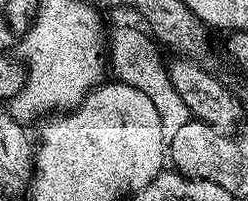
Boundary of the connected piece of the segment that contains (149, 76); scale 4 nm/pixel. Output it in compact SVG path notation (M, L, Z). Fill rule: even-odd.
M118 26L108 34L108 66L114 72L113 77L122 83L130 84L132 88L145 93L154 103L154 108L161 117L165 139L172 139L188 121L191 114L182 96L174 90L171 80L167 77L167 67L162 64L161 51L157 43L143 30L132 26Z

